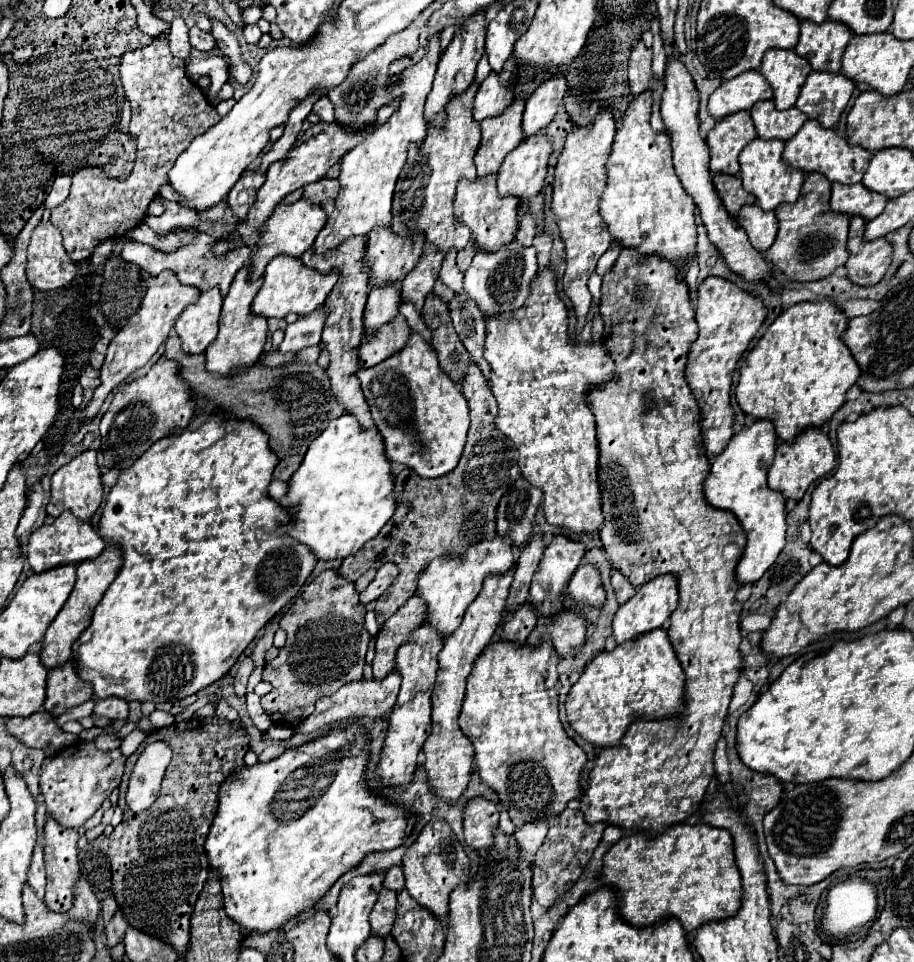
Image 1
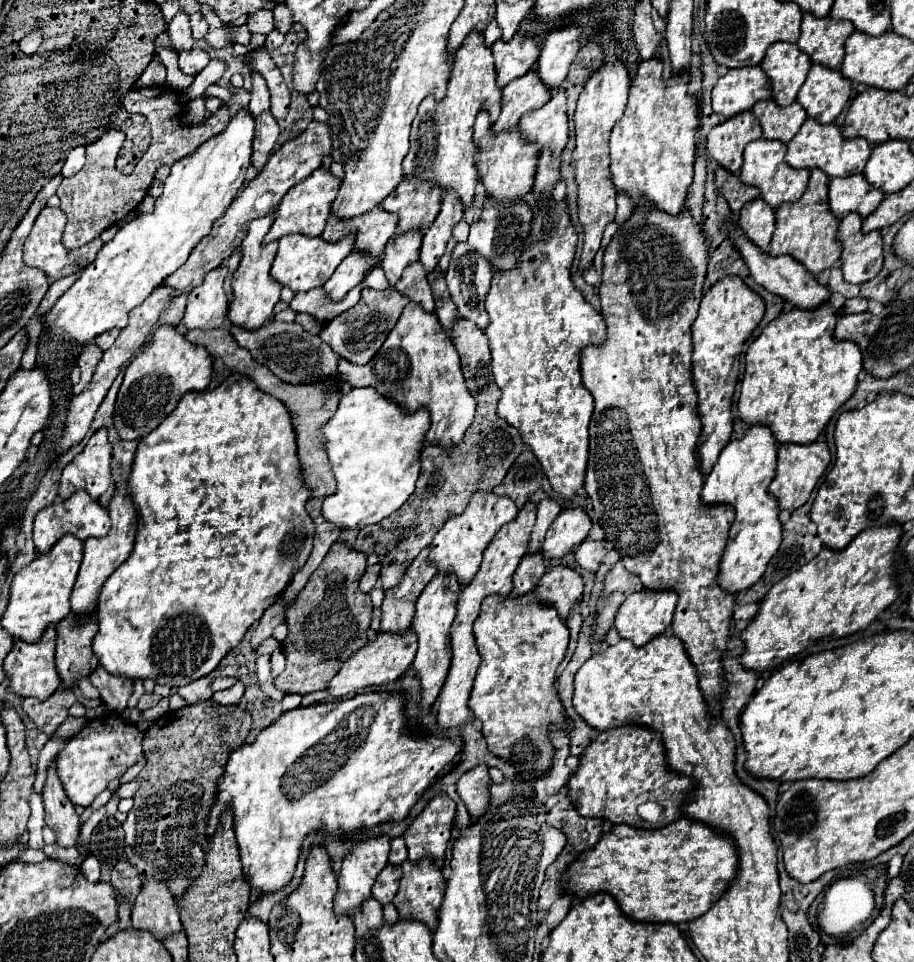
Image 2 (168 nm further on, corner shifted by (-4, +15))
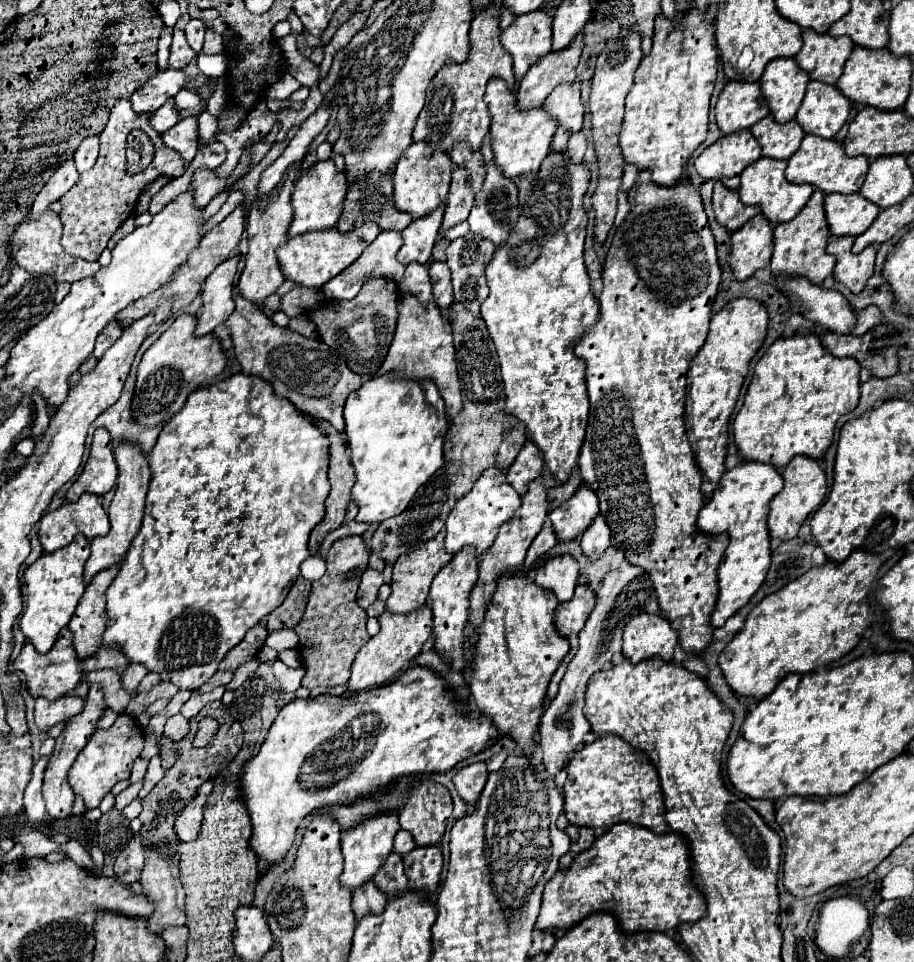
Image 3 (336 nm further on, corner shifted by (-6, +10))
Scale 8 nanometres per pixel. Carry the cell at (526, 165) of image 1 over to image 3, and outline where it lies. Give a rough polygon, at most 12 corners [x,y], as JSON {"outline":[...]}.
{"outline":[[562,84],[546,100],[544,110],[556,126],[576,134],[584,106],[580,84]]}

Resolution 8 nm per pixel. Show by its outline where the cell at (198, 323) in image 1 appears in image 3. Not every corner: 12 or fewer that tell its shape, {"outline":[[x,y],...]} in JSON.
{"outline":[[238,256],[206,278],[196,336],[210,334],[234,310]]}

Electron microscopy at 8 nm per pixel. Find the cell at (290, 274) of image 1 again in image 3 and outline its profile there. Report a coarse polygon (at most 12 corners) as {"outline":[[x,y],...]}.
{"outline":[[376,222],[306,232],[276,250],[286,280],[322,288],[378,236]]}

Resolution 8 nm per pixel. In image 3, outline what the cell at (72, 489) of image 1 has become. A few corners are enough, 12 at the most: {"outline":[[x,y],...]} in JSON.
{"outline":[[94,432],[90,458],[68,488],[68,502],[84,492],[102,496],[114,488],[110,434]]}

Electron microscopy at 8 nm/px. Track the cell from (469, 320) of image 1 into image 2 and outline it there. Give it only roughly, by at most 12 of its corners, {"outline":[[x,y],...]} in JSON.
{"outline":[[458,243],[446,285],[458,315],[486,329],[492,265]]}

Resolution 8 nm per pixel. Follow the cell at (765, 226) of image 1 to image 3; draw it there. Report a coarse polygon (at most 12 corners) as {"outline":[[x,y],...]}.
{"outline":[[758,214],[732,234],[730,266],[750,278],[772,258],[772,224]]}

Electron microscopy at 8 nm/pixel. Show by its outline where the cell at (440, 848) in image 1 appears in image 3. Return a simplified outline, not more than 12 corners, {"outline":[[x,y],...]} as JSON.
{"outline":[[424,780],[398,816],[416,846],[440,844],[452,816],[446,786]]}

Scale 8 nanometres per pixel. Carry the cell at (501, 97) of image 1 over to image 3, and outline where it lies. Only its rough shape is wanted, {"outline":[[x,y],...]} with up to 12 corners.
{"outline":[[540,10],[500,36],[516,82],[550,52],[552,18]]}

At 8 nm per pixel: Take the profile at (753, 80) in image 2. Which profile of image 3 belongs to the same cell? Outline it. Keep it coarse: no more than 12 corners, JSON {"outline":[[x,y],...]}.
{"outline":[[732,80],[716,102],[724,134],[770,114],[758,82]]}

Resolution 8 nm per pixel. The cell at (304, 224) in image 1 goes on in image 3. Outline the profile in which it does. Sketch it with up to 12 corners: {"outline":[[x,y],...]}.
{"outline":[[316,162],[292,192],[286,236],[334,228],[348,182]]}

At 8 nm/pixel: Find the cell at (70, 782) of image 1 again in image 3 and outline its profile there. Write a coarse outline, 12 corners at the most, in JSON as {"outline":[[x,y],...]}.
{"outline":[[128,714],[94,730],[68,772],[74,794],[98,808],[128,780],[144,732]]}

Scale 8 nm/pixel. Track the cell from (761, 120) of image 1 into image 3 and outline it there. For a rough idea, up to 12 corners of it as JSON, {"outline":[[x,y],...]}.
{"outline":[[772,114],[750,130],[762,156],[788,160],[804,130],[796,120],[780,124]]}

